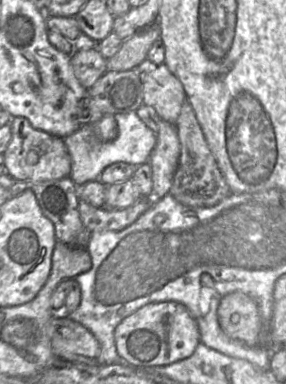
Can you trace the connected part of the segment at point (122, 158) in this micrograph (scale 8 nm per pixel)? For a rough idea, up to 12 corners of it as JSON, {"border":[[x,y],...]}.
{"border":[[136,112],[114,118],[117,136],[98,141],[94,124],[63,138],[77,187],[113,163],[149,160],[156,133]]}

